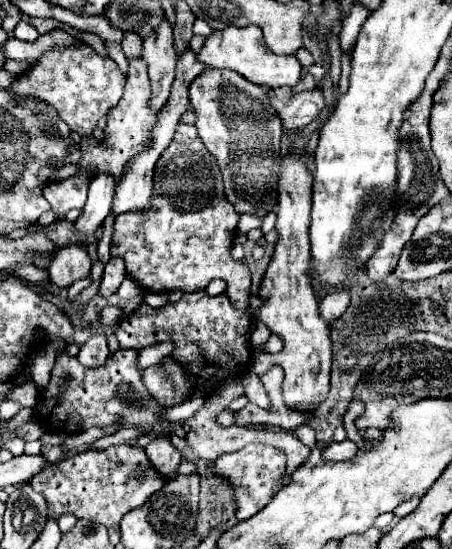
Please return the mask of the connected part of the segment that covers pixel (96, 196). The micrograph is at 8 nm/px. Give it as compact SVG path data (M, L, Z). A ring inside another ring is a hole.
M101 173L89 183L89 199L83 207L83 215L77 217L77 221L73 223L75 233L89 235L97 231L97 227L105 221L105 217L111 211L111 201L115 195L113 191L115 191L115 181L107 173Z

